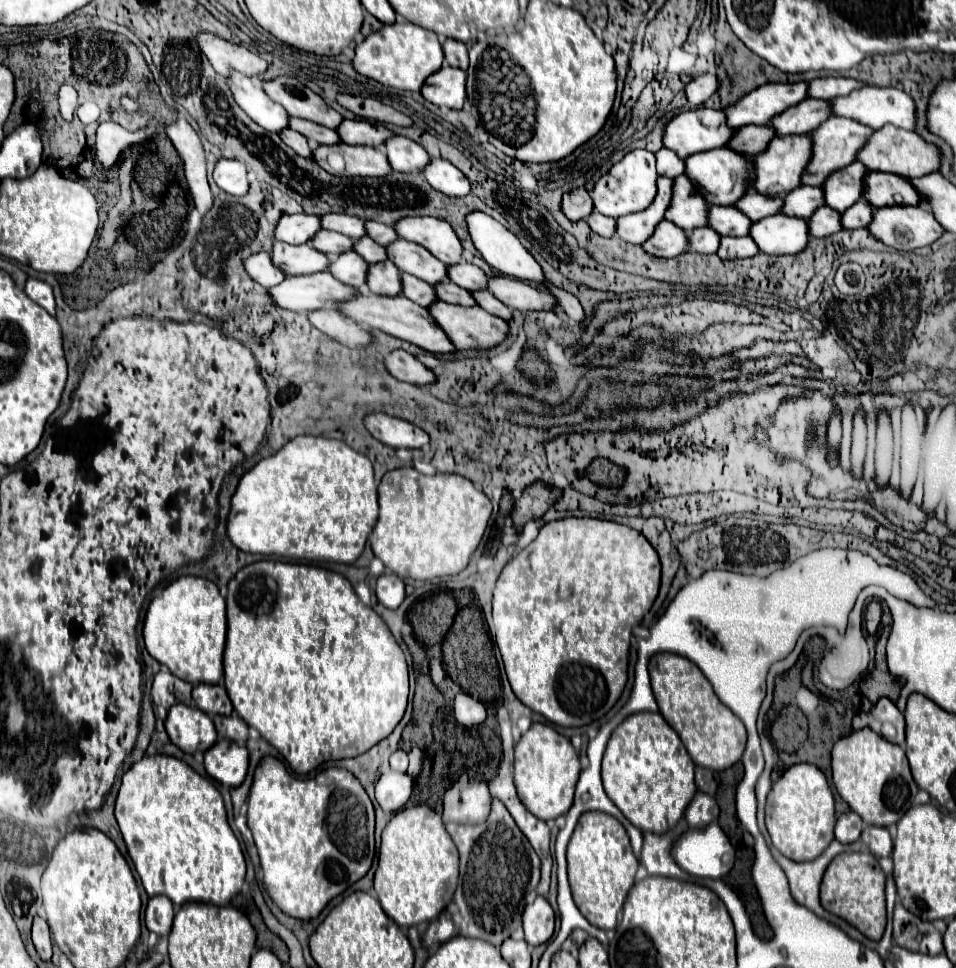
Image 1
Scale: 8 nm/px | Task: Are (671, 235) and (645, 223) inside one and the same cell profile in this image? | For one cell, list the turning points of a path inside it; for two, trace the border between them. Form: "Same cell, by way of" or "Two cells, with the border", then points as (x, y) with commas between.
Two cells, with the border (642, 245), (653, 235), (655, 228), (664, 219), (666, 219)

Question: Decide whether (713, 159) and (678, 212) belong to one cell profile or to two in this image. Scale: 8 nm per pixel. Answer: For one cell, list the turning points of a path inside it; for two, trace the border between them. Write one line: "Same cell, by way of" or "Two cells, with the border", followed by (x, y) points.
Two cells, with the border (686, 175), (695, 184), (697, 184), (699, 188), (702, 188), (702, 191), (704, 191), (705, 196), (707, 197)

